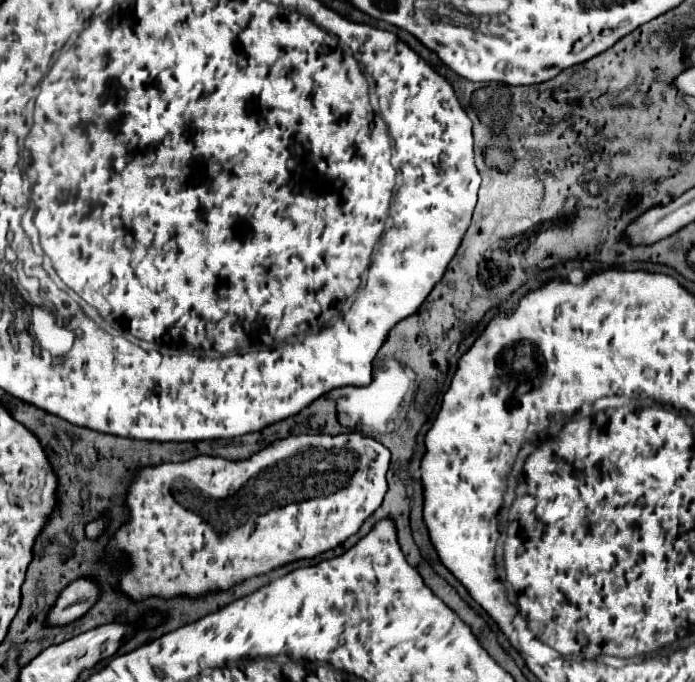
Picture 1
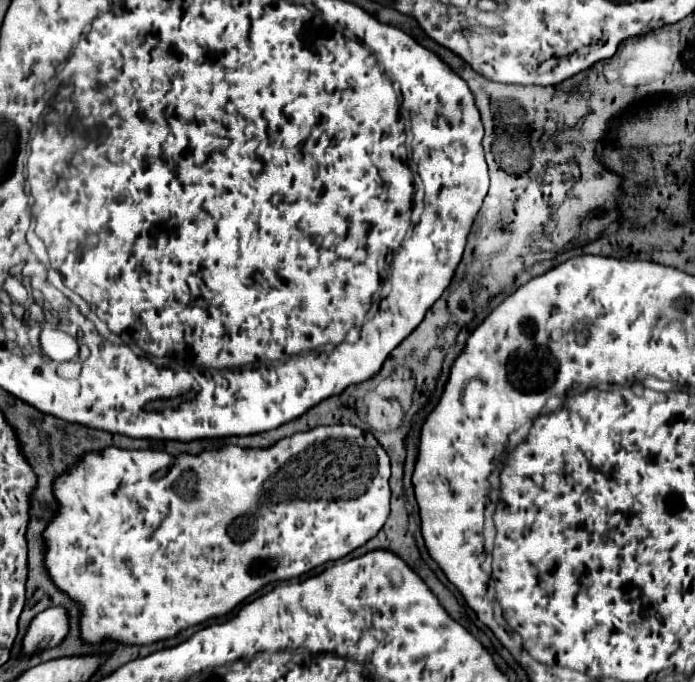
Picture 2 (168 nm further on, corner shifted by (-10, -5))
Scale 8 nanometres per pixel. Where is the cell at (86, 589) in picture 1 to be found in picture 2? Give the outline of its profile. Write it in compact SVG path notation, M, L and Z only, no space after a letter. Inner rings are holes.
M63 607L47 609L45 613L39 613L23 639L23 651L25 653L37 653L41 649L49 649L59 645L65 635L69 633L69 613Z

